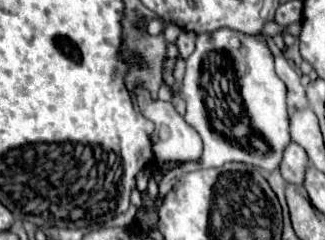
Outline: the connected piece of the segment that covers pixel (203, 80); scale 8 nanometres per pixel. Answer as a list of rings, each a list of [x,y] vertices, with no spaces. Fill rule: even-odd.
[[[231,29],[201,33],[197,37],[195,51],[187,59],[181,91],[187,101],[185,121],[201,135],[203,155],[199,163],[181,163],[161,176],[158,181],[159,196],[154,199],[156,208],[173,189],[178,173],[201,167],[219,167],[229,161],[249,163],[265,171],[279,169],[283,151],[287,149],[287,143],[291,143],[287,87],[275,75],[273,53],[263,33],[245,35]],[[253,135],[259,135],[269,149],[251,149],[249,141]]]

